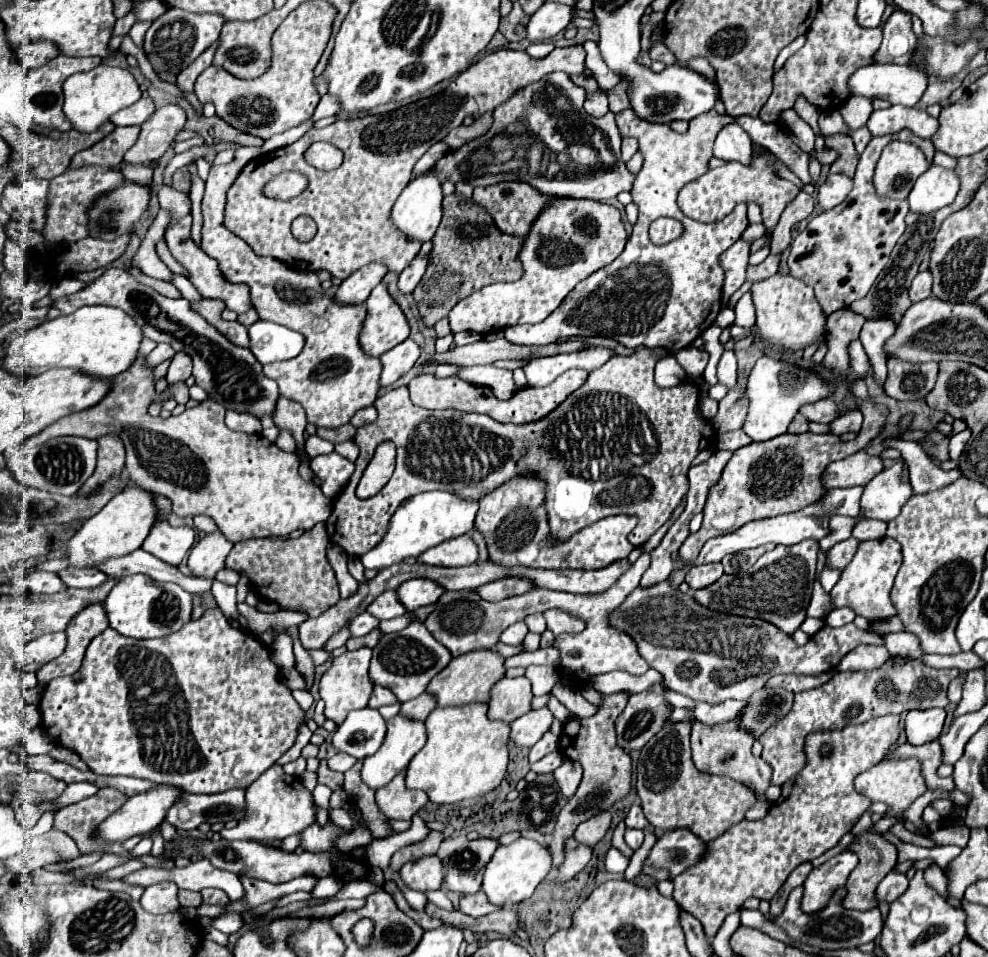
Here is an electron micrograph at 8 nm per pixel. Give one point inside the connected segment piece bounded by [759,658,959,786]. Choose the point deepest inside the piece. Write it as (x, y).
(901, 684)

